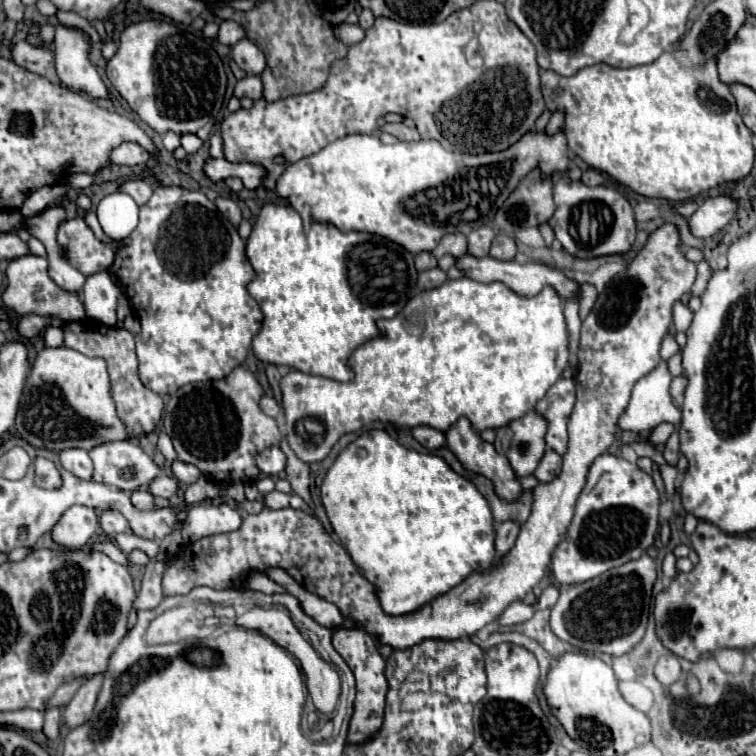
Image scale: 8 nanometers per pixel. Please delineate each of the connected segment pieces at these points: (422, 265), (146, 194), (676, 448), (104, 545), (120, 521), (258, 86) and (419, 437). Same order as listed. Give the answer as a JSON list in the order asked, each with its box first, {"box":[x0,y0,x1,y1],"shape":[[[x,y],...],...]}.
[{"box":[416,251,436,271],"shape":[[[422,251],[416,255],[416,269],[418,271],[426,271],[426,269],[434,269],[434,267],[436,267],[436,257],[432,253]]]},{"box":[118,179,152,205],"shape":[[[142,179],[126,181],[126,183],[122,183],[122,185],[118,187],[118,191],[128,193],[138,205],[144,205],[144,203],[150,199],[150,195],[152,195],[152,187],[150,187],[148,183],[144,183]]]},{"box":[664,433,680,465],"shape":[[[672,433],[670,437],[668,437],[668,441],[666,441],[666,447],[664,447],[664,459],[668,461],[668,463],[672,463],[672,465],[676,465],[678,463],[678,459],[680,459],[680,439],[678,439],[678,433]]]},{"box":[92,541,132,567],"shape":[[[102,541],[102,543],[94,543],[94,547],[92,549],[96,549],[96,551],[102,551],[102,553],[106,553],[110,559],[114,559],[116,563],[120,563],[120,565],[126,565],[126,567],[130,567],[132,563],[128,561],[128,557],[112,543],[112,541]]]},{"box":[100,511,128,537],"shape":[[[102,511],[100,515],[100,527],[104,529],[104,533],[108,533],[110,537],[128,531],[128,521],[124,519],[124,515],[120,515],[120,511]]]},{"box":[234,75,262,99],"shape":[[[246,75],[244,79],[240,79],[236,83],[236,89],[234,89],[234,95],[238,99],[242,97],[250,97],[250,99],[260,99],[262,97],[262,83],[260,83],[260,77],[258,75]]]},{"box":[412,425,446,449],"shape":[[[418,425],[412,429],[414,439],[424,445],[426,449],[438,449],[446,443],[446,435],[434,427],[426,427],[426,425]]]}]

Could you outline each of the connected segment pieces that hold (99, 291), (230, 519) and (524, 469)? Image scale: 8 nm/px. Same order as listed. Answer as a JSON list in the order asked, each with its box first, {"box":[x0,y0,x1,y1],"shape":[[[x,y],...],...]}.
[{"box":[82,271,118,327],"shape":[[[98,271],[86,277],[82,287],[84,307],[88,305],[88,317],[114,327],[116,325],[116,303],[118,303],[118,283],[112,271]]]},{"box":[182,503,242,543],"shape":[[[198,503],[188,509],[188,519],[182,529],[184,543],[194,543],[206,535],[236,531],[242,525],[242,513],[228,505],[214,507],[210,503]]]},{"box":[494,411,546,477],"shape":[[[536,411],[514,419],[512,423],[496,429],[494,447],[500,455],[510,461],[510,467],[518,477],[528,477],[534,473],[546,451],[546,421]]]}]

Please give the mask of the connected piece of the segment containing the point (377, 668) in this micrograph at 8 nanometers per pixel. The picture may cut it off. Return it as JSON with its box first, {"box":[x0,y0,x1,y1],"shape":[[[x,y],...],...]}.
{"box":[332,629,388,743],"shape":[[[334,629],[332,643],[336,651],[344,657],[344,661],[350,665],[354,677],[356,677],[356,703],[354,703],[354,715],[348,729],[348,743],[362,743],[364,739],[372,737],[380,727],[384,719],[384,697],[388,691],[388,683],[384,677],[386,661],[380,657],[378,647],[374,639],[362,631],[362,629]]]}

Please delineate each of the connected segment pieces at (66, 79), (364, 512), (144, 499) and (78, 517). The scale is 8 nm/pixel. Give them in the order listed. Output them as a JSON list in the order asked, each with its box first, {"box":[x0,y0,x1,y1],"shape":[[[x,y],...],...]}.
[{"box":[54,25,108,99],"shape":[[[58,25],[54,45],[54,65],[60,83],[70,89],[84,91],[92,99],[108,99],[106,85],[90,61],[88,35],[80,29]]]},{"box":[322,429,496,615],"shape":[[[374,429],[374,431],[362,433],[356,441],[352,441],[336,457],[334,465],[328,469],[328,473],[324,477],[324,483],[322,483],[322,503],[326,507],[326,513],[328,513],[328,519],[332,523],[334,533],[338,535],[340,543],[350,553],[350,557],[356,563],[356,567],[360,569],[360,573],[368,581],[372,581],[376,585],[378,599],[380,599],[380,603],[382,603],[382,607],[384,607],[384,611],[388,615],[406,615],[406,613],[412,613],[412,611],[424,607],[424,603],[430,603],[432,599],[436,599],[436,595],[444,595],[452,587],[460,585],[472,571],[486,571],[496,561],[496,549],[494,549],[494,517],[492,517],[492,511],[490,511],[490,505],[488,505],[486,497],[476,489],[476,485],[472,481],[464,479],[462,475],[458,475],[456,471],[452,471],[450,465],[442,457],[428,455],[428,453],[418,453],[414,449],[406,449],[394,437],[390,437],[386,431]]]},{"box":[132,491,154,511],"shape":[[[134,491],[134,493],[132,493],[132,505],[134,505],[138,511],[154,509],[154,497],[152,497],[148,491]]]},{"box":[52,505,98,549],"shape":[[[72,505],[56,527],[52,529],[52,541],[66,549],[82,549],[98,529],[98,515],[92,507]]]}]

